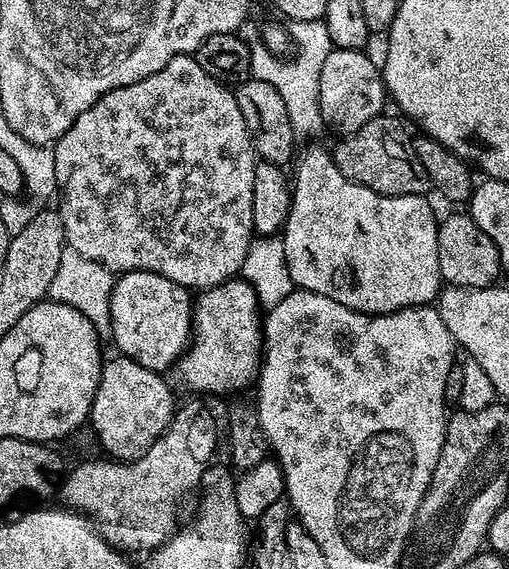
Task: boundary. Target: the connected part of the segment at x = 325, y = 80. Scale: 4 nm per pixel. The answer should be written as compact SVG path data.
M333 47L322 63L318 83L320 110L325 126L336 135L347 135L366 127L370 119L385 112L386 90L381 70L359 49L338 49Z

